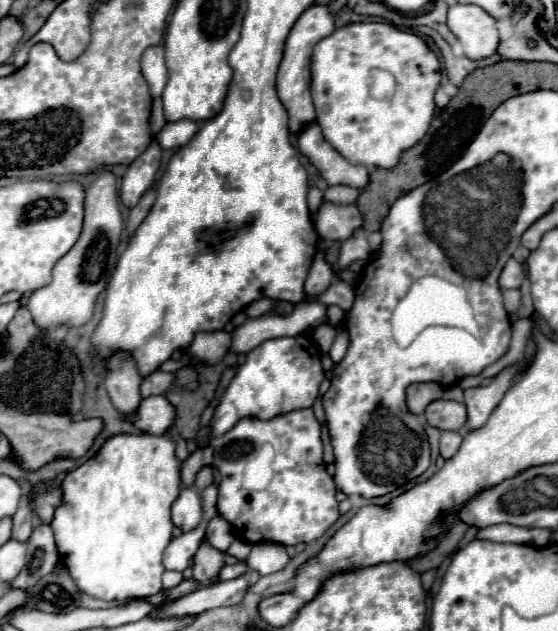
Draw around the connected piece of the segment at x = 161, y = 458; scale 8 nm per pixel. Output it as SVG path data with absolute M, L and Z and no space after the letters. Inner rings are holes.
M168 429L164 435L118 433L108 437L94 457L64 477L60 489L62 501L54 511L50 527L60 559L68 567L78 589L106 601L144 599L158 593L164 573L162 553L174 533L170 505L180 493L180 461L176 459L174 431Z

